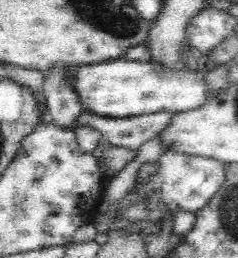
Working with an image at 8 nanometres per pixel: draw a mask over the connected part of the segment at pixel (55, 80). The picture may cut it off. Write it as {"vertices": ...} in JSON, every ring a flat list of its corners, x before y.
{"vertices":[[71,63,66,67,50,68,46,71,47,80,43,81,48,121,63,129,75,128,78,116,83,112,79,96,64,83,63,74,76,66]]}

